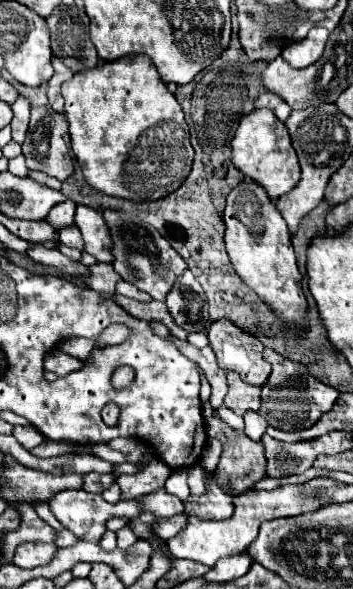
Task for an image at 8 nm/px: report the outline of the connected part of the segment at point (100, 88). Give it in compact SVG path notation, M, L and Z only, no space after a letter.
M142 54L102 62L96 68L76 72L62 84L62 96L66 100L64 114L70 124L70 146L84 178L92 188L110 196L130 196L122 168L126 168L126 156L130 156L130 148L138 144L138 136L142 136L146 128L158 128L158 124L186 124L176 96L160 78L154 62Z

